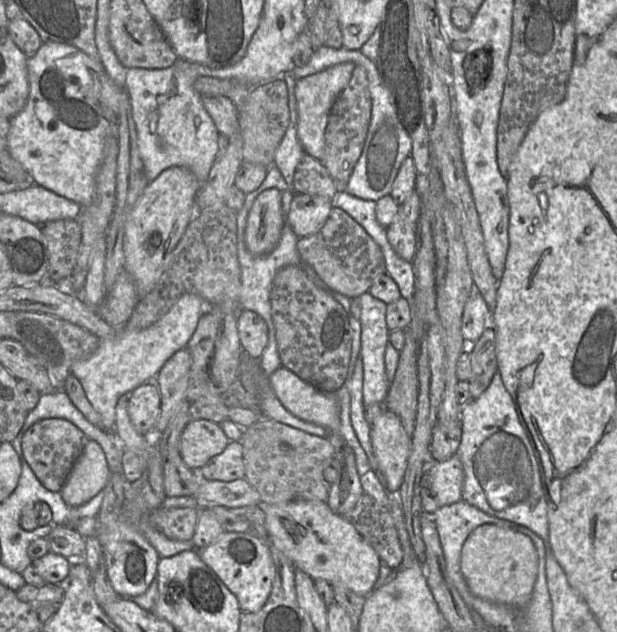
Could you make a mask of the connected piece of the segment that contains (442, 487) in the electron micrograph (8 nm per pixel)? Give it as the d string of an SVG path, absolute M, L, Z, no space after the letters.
M454 454L446 461L432 464L422 475L421 487L429 489L441 507L462 499L463 482L463 465L459 456Z

